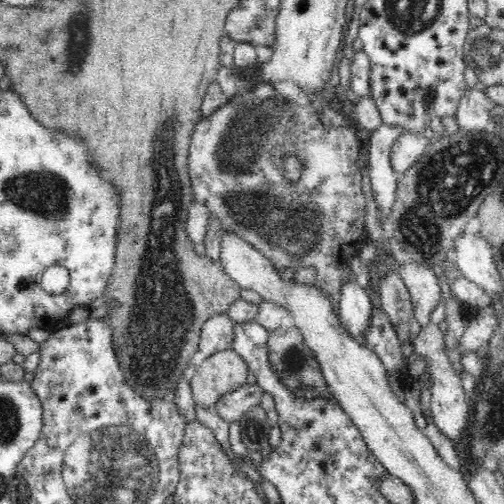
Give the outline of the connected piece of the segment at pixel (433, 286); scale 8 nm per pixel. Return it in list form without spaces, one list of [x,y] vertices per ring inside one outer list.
[[[411,259],[397,269],[411,295],[416,320],[422,326],[430,324],[430,316],[441,300],[441,288],[434,269]]]

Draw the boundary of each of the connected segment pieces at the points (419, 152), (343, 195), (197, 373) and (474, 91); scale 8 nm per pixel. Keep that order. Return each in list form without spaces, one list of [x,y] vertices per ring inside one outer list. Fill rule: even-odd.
[[[422,133],[401,134],[390,152],[392,168],[398,176],[404,174],[426,154],[432,141]]]
[[[254,88],[250,90],[244,89],[237,96],[232,96],[230,100],[225,100],[222,106],[218,110],[214,110],[208,117],[202,117],[193,130],[187,161],[189,162],[189,177],[193,186],[194,200],[204,205],[211,213],[220,218],[226,230],[236,233],[255,249],[258,249],[277,269],[292,268],[295,272],[305,266],[314,267],[317,282],[315,288],[326,292],[328,297],[332,299],[334,311],[338,311],[342,286],[346,286],[346,282],[350,281],[351,277],[350,273],[346,272],[344,268],[347,266],[348,261],[356,257],[360,249],[370,241],[364,229],[366,202],[364,201],[364,193],[362,193],[362,175],[360,175],[360,170],[356,166],[358,156],[361,155],[361,136],[357,127],[350,127],[349,125],[342,125],[339,128],[334,126],[326,128],[320,117],[318,117],[318,112],[311,104],[300,106],[281,95],[259,100],[254,96]],[[292,154],[301,158],[300,161],[302,161],[302,178],[298,178],[298,182],[290,182],[283,175],[284,156]]]
[[[232,348],[212,354],[191,371],[195,404],[212,410],[221,396],[246,384],[248,370],[246,361]]]
[[[479,82],[474,88],[467,88],[458,103],[456,118],[460,129],[477,131],[490,129],[492,108],[496,106],[488,96],[487,87]]]

